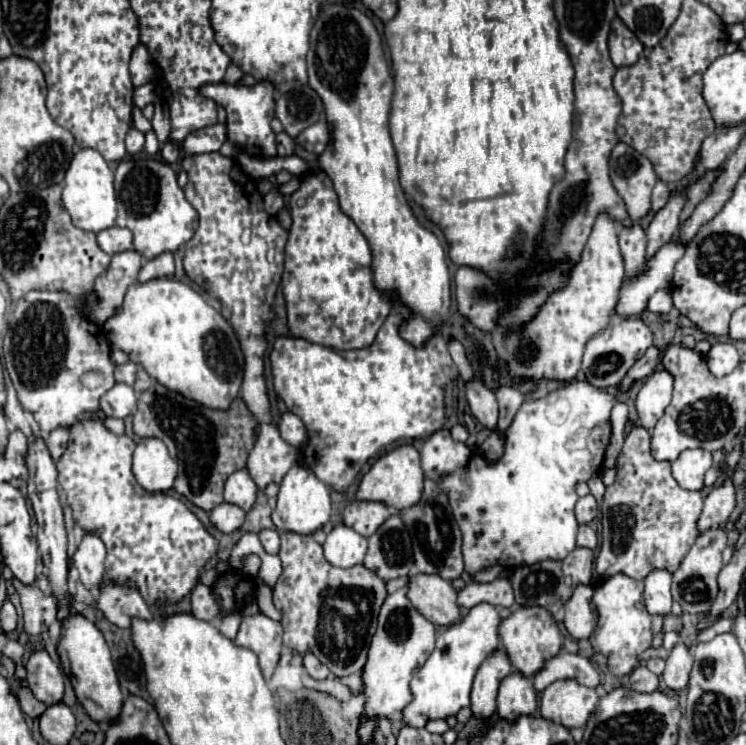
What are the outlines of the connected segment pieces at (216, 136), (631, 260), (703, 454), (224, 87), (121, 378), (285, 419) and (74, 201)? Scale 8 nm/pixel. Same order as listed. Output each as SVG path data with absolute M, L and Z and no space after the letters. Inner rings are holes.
M215 124L191 132L181 146L185 154L203 154L203 152L217 152L223 146L223 142L225 142L225 126Z
M639 224L621 226L619 248L621 248L623 260L625 260L625 274L627 276L633 276L643 268L645 246L647 246L647 234Z
M683 450L679 458L671 464L673 478L685 490L701 490L703 476L711 468L711 452L709 450Z
M257 82L253 86L243 84L211 84L201 88L203 96L211 96L219 106L227 112L227 136L231 142L241 146L247 154L257 158L269 158L277 154L275 148L275 132L271 130L271 118L275 116L275 84L273 82Z
M133 362L121 364L121 366L115 368L115 380L133 386L133 382L135 382L135 372L137 372L137 366L135 366Z
M287 412L287 414L281 416L281 420L279 420L279 432L281 432L281 438L287 444L295 446L295 448L301 448L307 442L307 428L305 428L305 424L301 422L299 416L295 416L291 412Z
M93 148L79 150L63 180L63 206L69 212L75 226L89 232L101 232L117 225L117 195L113 190L113 172L103 156Z

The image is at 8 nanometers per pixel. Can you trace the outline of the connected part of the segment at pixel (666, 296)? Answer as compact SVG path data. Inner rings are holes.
M657 290L651 298L649 298L649 312L655 314L667 314L673 308L673 300L671 300L671 292L669 290Z

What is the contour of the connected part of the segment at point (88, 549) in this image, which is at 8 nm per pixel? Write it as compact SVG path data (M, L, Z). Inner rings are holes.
M89 530L83 534L81 544L77 546L77 552L73 554L73 566L79 572L81 582L89 588L95 590L105 576L105 546L103 540L97 536L95 530Z

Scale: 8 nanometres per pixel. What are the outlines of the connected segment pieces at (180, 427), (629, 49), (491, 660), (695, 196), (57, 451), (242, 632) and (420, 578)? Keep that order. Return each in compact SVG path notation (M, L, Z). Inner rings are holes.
M157 382L151 390L145 390L139 396L137 412L133 414L133 432L141 438L159 438L159 440L163 440L169 454L171 454L171 458L175 458L175 462L179 466L179 474L175 478L175 490L181 496L185 496L189 502L193 502L195 506L199 506L207 512L223 502L225 480L235 470L245 468L249 450L255 444L255 426L257 424L255 424L251 412L247 410L247 406L241 398L235 398L235 402L231 404L231 410L211 410L211 408L199 406L197 402L191 402L191 400L183 398L177 392L167 390L165 386L157 384Z
M613 18L611 32L609 32L609 54L613 64L619 66L631 66L637 62L639 54L643 50L643 44L635 38L631 30L621 22L621 18Z
M495 650L495 654L487 656L479 666L473 690L471 690L471 712L479 718L489 718L495 712L495 700L501 680L511 674L511 662L503 650Z
M707 172L699 182L695 182L693 186L687 187L687 204L683 208L683 214L681 214L681 222L689 218L689 214L693 212L693 208L701 201L707 192L711 189L711 182L715 178L715 172Z
M57 428L51 432L49 440L47 440L47 448L51 452L51 458L57 462L63 456L63 450L67 448L67 440L69 440L69 430L67 428Z
M255 598L247 600L241 614L243 614L243 622L235 638L235 644L253 650L259 658L259 666L265 680L271 680L281 656L283 626L261 614Z
M417 574L409 578L411 604L435 626L453 626L461 620L457 590L437 574Z

